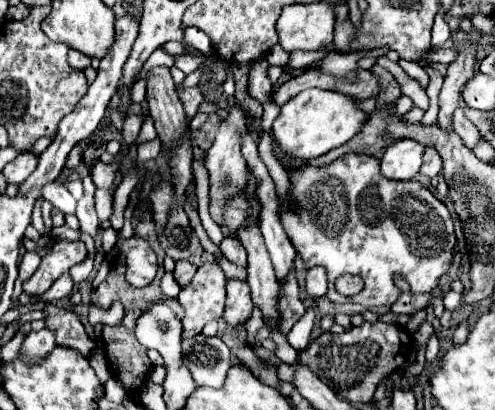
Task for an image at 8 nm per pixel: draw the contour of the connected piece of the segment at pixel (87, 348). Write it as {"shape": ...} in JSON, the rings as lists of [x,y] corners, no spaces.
{"shape":[[[54,304],[44,306],[48,318],[46,318],[46,328],[56,334],[56,344],[64,348],[74,348],[78,350],[84,358],[90,358],[92,352],[102,352],[94,340],[84,330],[84,324],[76,316],[76,312],[58,308]]]}

